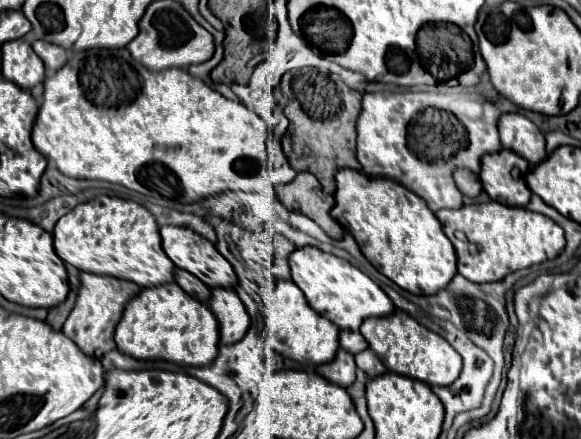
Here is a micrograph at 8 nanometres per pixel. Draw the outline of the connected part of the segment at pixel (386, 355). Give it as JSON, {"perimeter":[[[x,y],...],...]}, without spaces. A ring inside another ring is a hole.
{"perimeter":[[[395,311],[389,317],[369,317],[363,321],[359,331],[391,373],[399,373],[399,375],[405,375],[417,381],[425,381],[431,387],[451,385],[461,373],[461,355],[443,337],[419,325],[405,311]]]}

